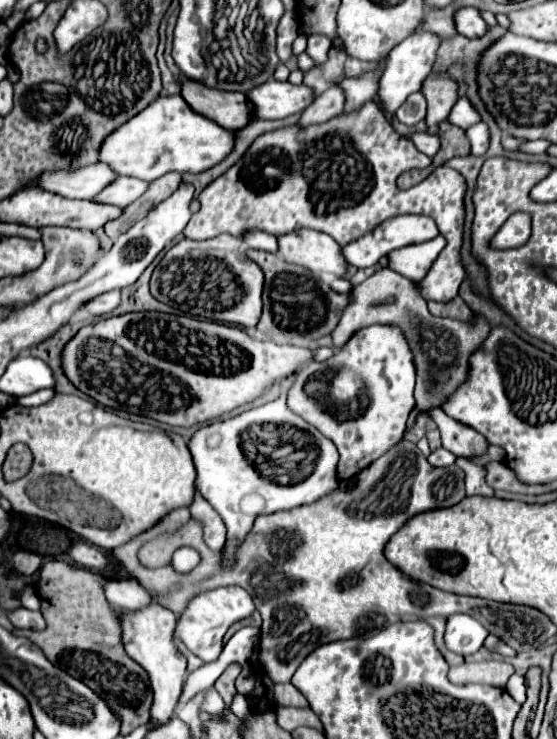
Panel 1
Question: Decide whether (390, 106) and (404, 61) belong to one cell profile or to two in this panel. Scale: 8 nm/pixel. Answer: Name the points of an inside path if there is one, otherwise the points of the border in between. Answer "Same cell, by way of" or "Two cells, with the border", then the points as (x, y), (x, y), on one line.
Same cell, by way of (402, 78)

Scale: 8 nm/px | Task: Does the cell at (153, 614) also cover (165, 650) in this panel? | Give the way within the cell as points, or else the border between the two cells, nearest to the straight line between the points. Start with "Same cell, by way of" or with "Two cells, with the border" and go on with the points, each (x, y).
Same cell, by way of (152, 634)

